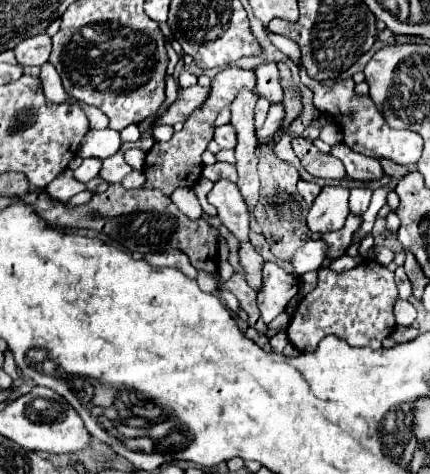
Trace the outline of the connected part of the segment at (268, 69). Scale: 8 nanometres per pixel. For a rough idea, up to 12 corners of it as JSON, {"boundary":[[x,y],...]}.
{"boundary":[[275,63],[255,69],[257,95],[281,103],[285,93]]}

